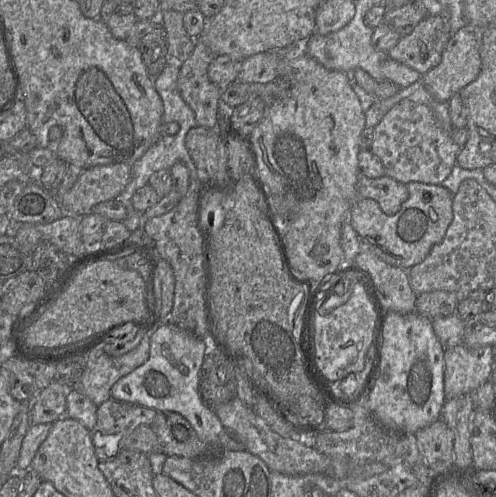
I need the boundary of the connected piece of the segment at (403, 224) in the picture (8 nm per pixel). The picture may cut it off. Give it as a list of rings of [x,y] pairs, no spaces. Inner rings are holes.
[[[410,182],[406,186],[408,199],[396,214],[388,216],[375,200],[363,198],[351,208],[349,223],[357,232],[364,248],[392,266],[409,270],[423,262],[433,246],[443,241],[453,220],[453,195],[441,185]]]

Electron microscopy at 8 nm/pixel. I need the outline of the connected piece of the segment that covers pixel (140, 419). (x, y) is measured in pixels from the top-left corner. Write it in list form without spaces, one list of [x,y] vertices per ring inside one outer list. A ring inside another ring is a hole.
[[[110,398],[97,408],[97,421],[91,430],[95,455],[99,461],[114,459],[126,438],[140,425],[150,425],[157,411],[138,404]]]

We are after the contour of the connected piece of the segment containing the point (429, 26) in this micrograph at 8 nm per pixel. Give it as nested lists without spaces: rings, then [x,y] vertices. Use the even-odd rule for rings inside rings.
[[[428,15],[410,34],[400,38],[399,42],[388,51],[387,57],[423,75],[440,63],[450,38],[448,18]]]

